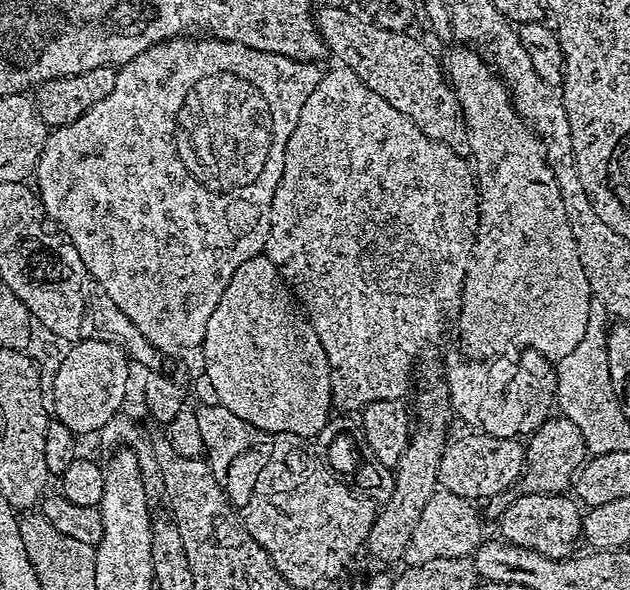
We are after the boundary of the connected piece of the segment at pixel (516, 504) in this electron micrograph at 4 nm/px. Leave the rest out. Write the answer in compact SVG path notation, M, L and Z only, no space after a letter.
M519 494L514 502L501 515L501 538L516 541L519 547L540 553L555 561L566 561L571 558L574 546L582 539L582 516L569 494L561 495L528 495Z

